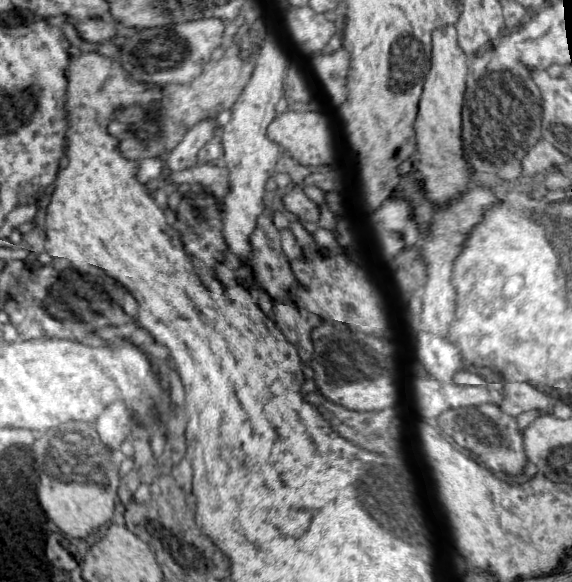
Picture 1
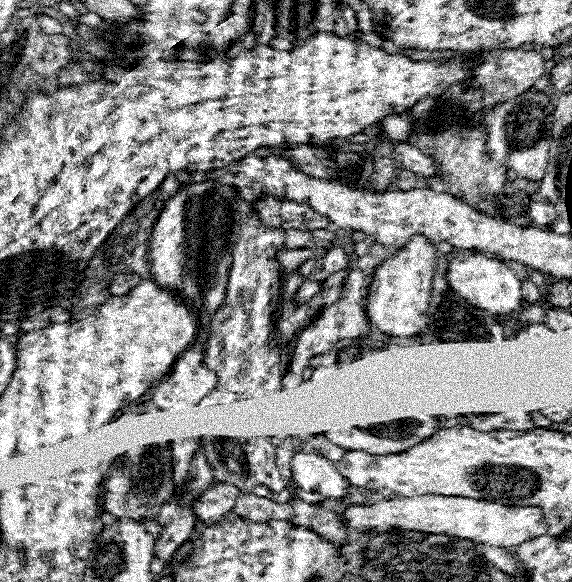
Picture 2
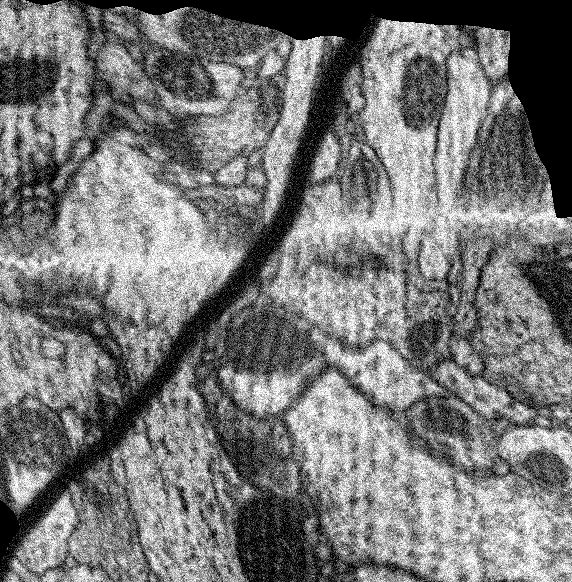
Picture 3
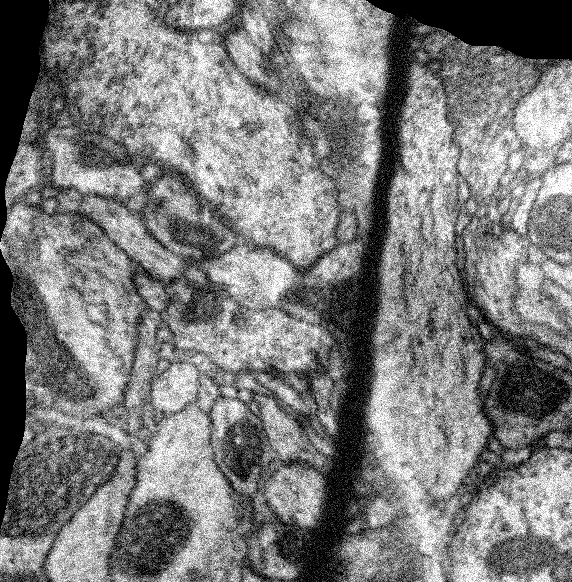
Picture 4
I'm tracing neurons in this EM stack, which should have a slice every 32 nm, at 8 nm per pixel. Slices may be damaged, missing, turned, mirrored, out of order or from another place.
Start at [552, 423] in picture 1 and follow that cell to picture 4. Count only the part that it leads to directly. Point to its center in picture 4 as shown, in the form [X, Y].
[87, 163]

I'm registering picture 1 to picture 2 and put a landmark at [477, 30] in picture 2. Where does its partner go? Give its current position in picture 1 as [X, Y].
[45, 120]

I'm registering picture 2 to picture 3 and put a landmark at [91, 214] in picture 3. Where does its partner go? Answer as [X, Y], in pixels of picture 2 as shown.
[345, 65]

